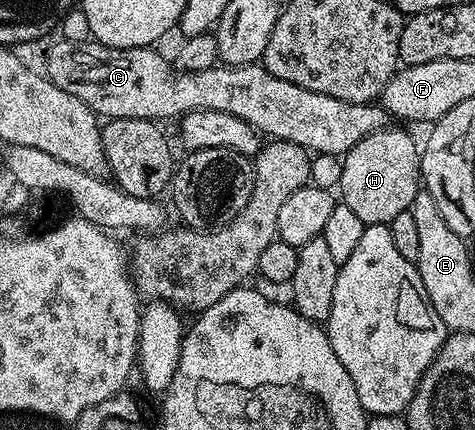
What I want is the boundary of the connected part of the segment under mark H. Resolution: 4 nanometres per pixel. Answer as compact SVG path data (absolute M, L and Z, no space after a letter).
M387 126L376 134L368 134L368 138L356 142L356 146L352 146L352 150L341 157L340 164L342 164L342 177L339 178L338 184L342 187L341 203L346 204L348 210L353 210L362 224L389 226L392 218L396 218L396 214L409 212L410 205L420 191L422 158L419 141L414 141L408 133L400 132L393 126Z

